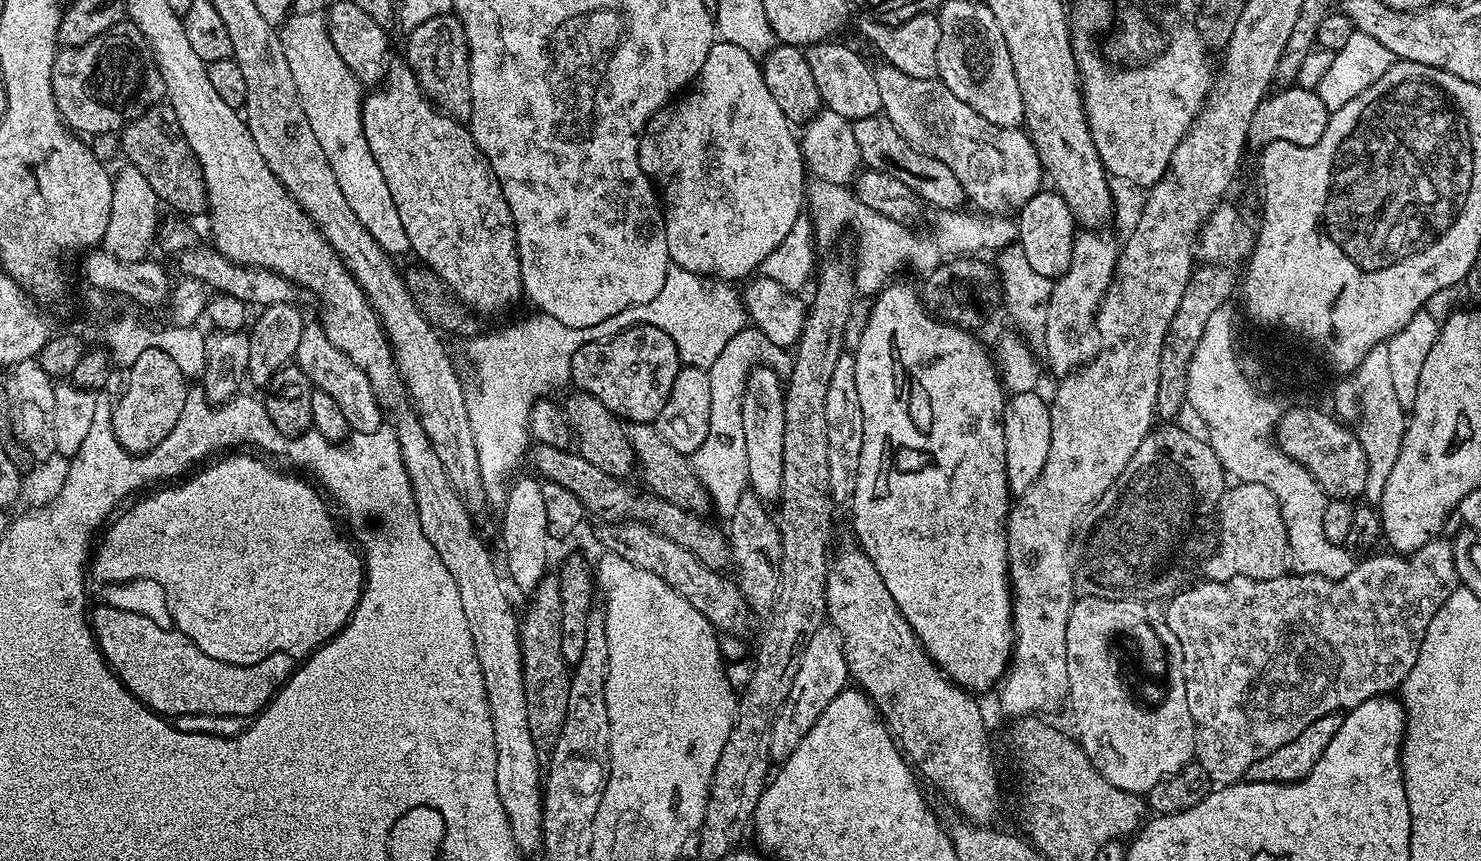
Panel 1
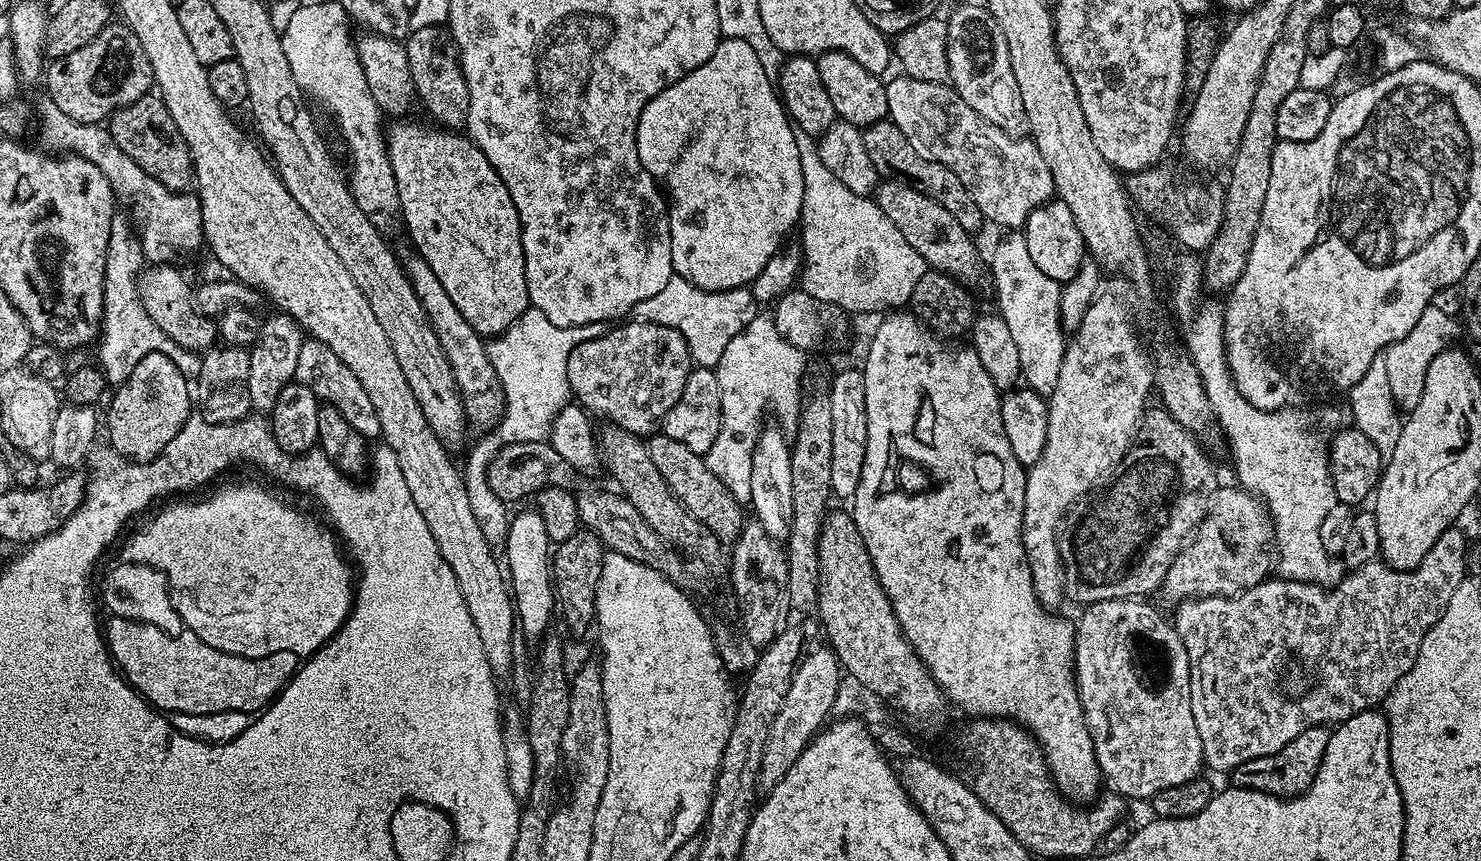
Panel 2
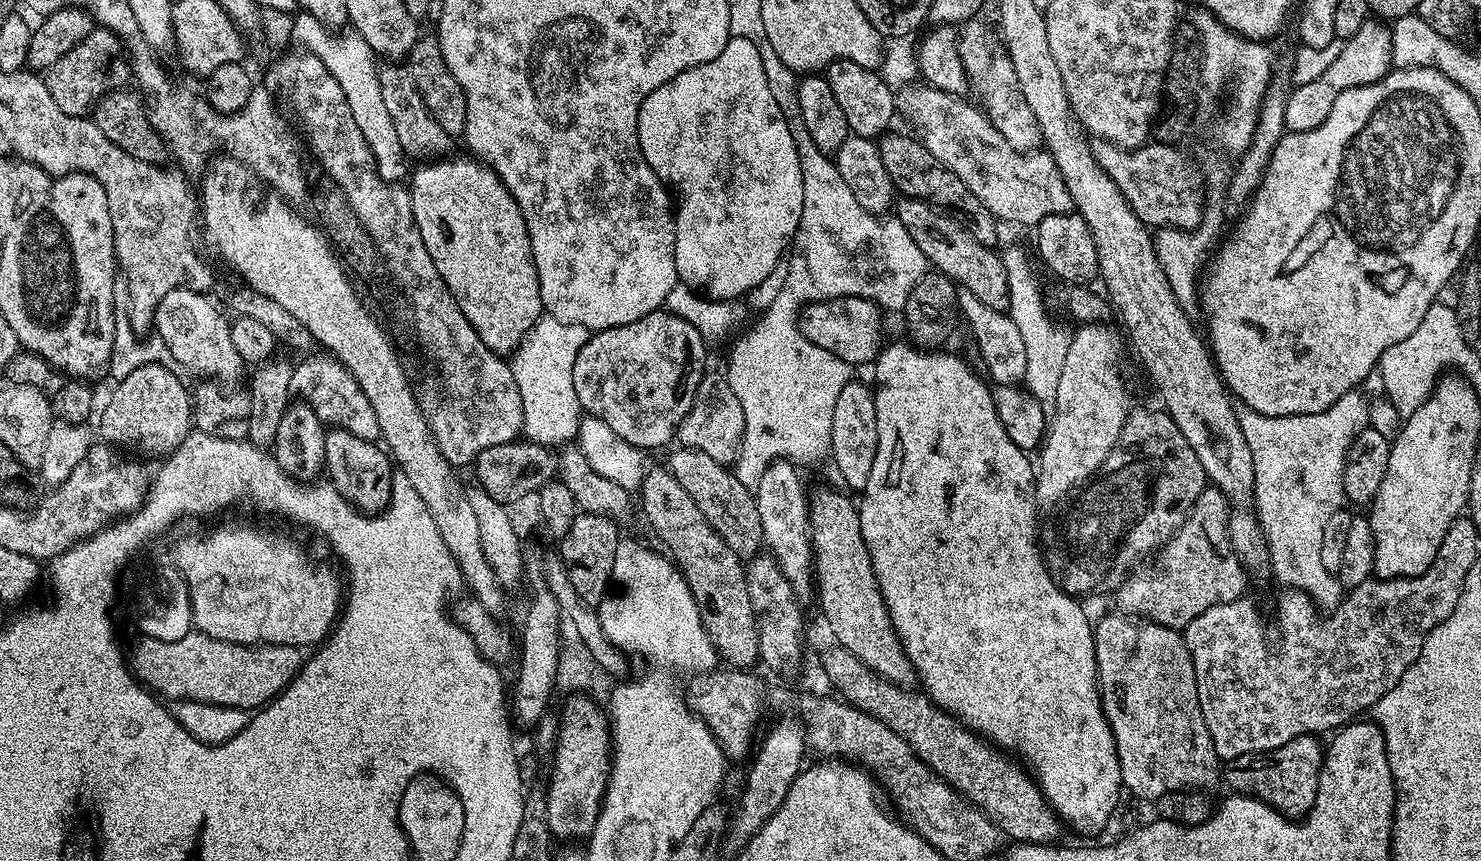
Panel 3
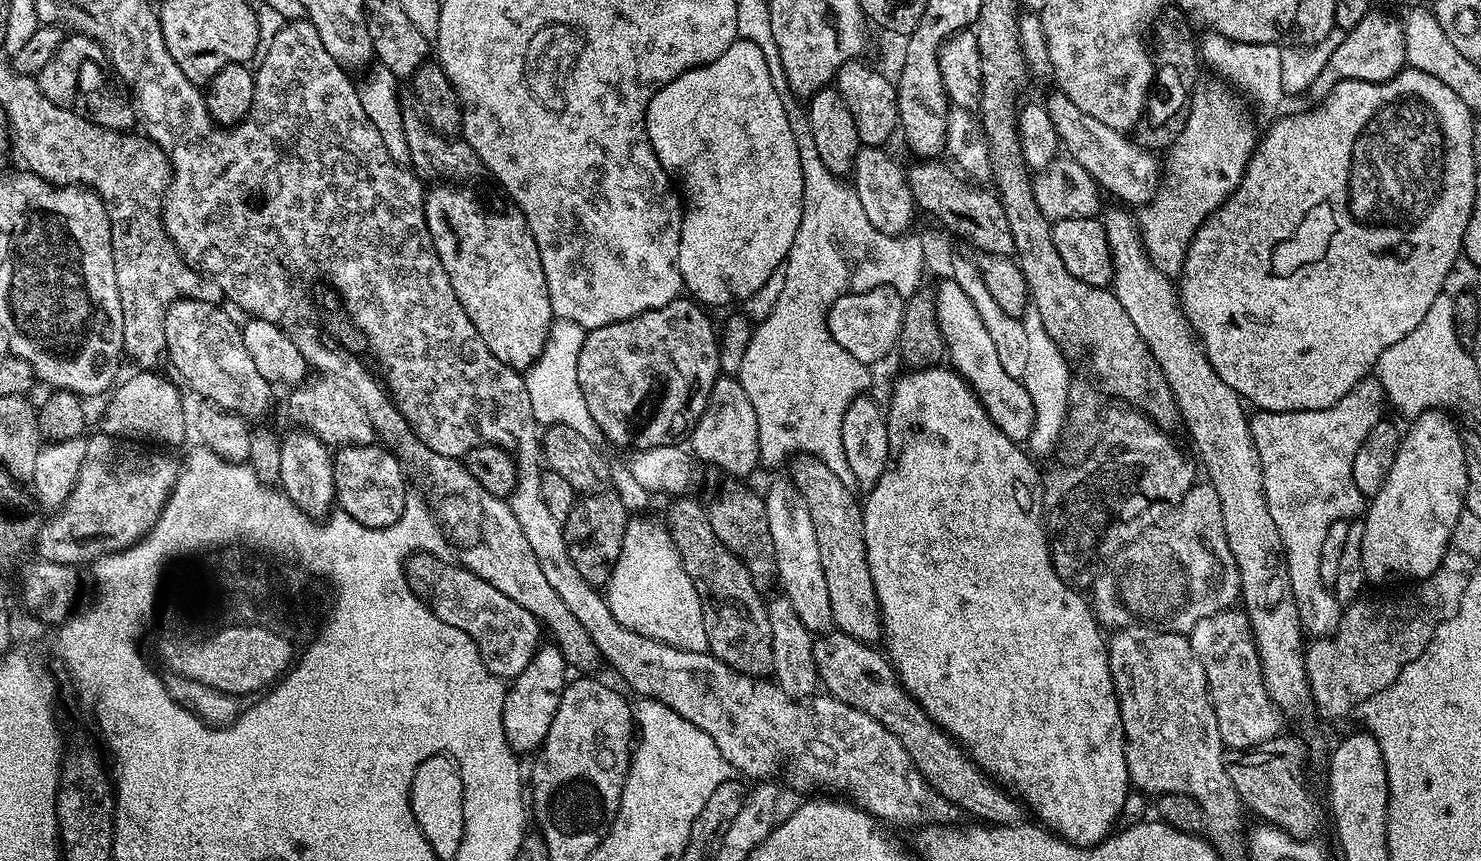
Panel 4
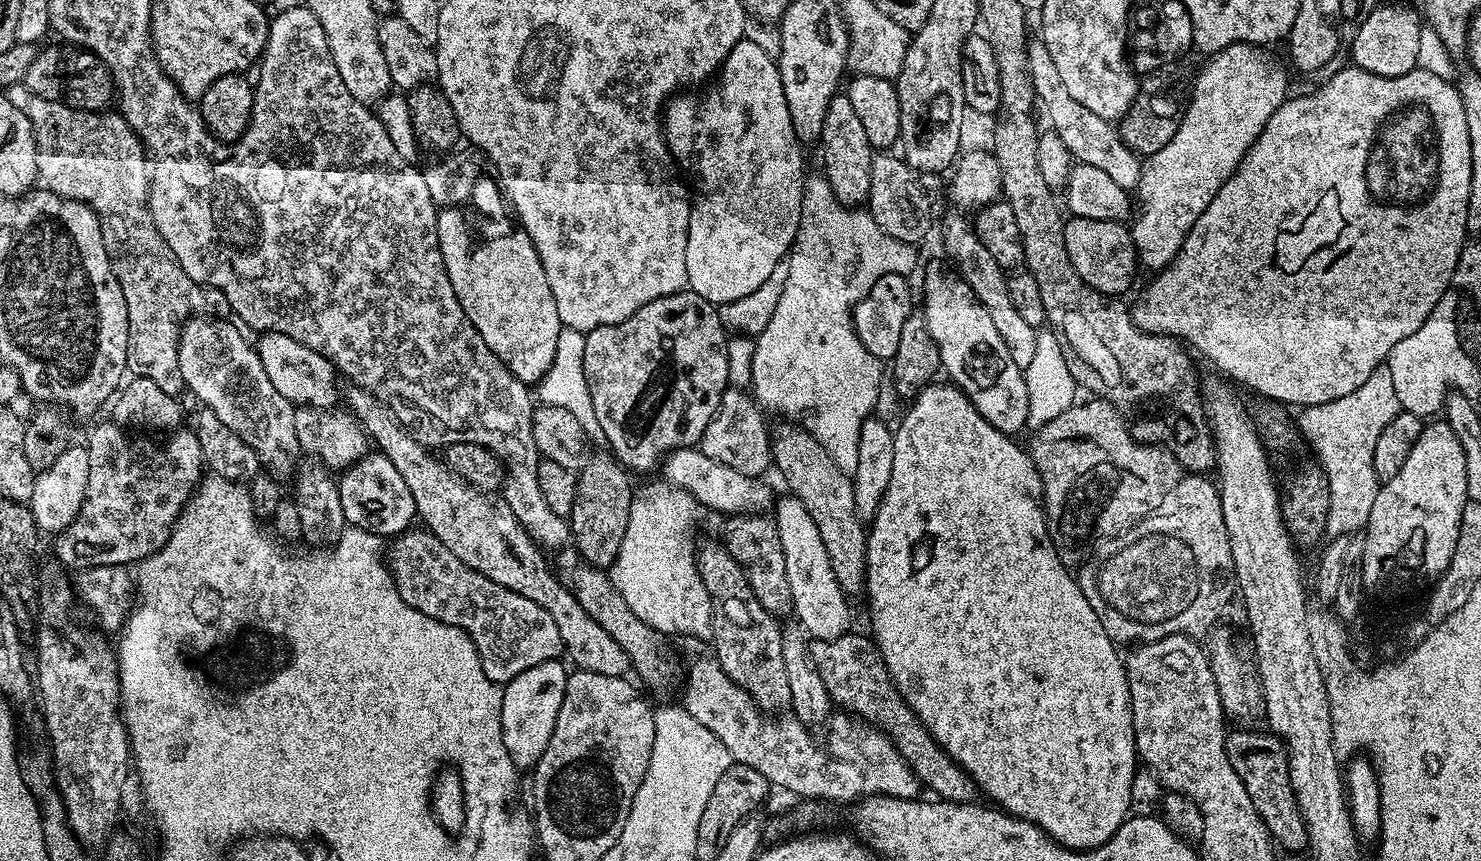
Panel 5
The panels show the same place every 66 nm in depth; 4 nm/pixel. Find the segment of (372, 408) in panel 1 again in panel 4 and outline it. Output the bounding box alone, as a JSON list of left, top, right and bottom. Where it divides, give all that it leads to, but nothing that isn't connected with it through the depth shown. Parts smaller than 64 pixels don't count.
[288,378,377,450]

